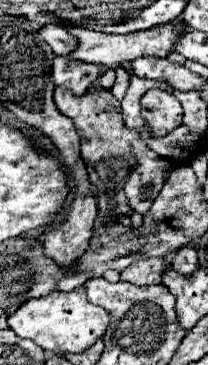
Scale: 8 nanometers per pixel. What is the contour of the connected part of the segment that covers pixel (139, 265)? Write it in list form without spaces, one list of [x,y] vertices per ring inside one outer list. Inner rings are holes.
[[[160,257],[156,259],[136,259],[130,267],[126,267],[122,273],[120,273],[120,279],[122,281],[130,281],[134,285],[156,285],[156,283],[162,283],[160,277],[162,277],[162,265],[164,261]]]

